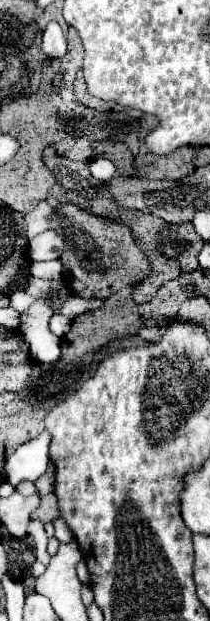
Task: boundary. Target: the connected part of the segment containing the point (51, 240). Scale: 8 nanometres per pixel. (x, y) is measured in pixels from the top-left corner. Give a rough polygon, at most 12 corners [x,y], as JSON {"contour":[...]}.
{"contour":[[45,231],[29,241],[31,261],[59,259],[63,237]]}

